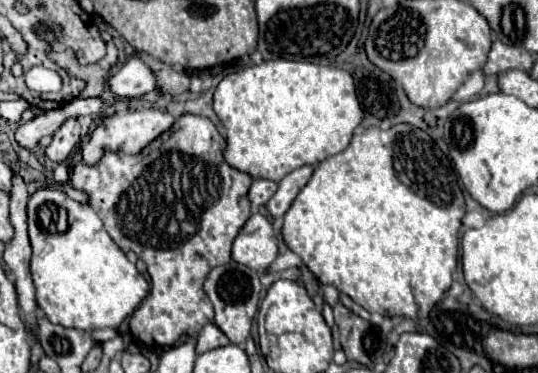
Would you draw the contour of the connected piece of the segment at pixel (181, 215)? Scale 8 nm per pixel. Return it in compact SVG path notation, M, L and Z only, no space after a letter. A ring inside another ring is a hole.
M185 113L175 119L171 129L153 139L137 155L111 151L105 153L95 165L79 161L71 167L71 185L89 197L89 205L97 211L111 239L123 253L133 251L147 265L151 291L129 319L129 329L135 337L133 341L137 343L143 343L147 347L153 347L153 343L159 347L173 347L185 335L189 339L197 337L203 325L213 321L213 307L203 293L203 279L207 277L211 267L231 261L231 243L251 215L247 191L253 183L247 173L241 173L225 163L221 153L223 145L223 137L217 133L215 125L207 117Z

